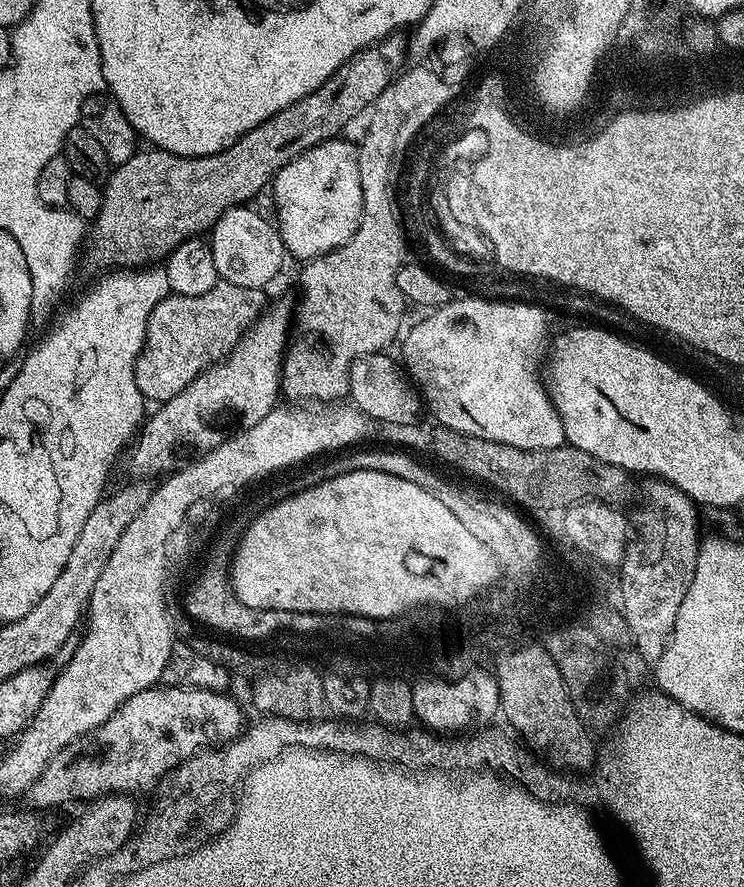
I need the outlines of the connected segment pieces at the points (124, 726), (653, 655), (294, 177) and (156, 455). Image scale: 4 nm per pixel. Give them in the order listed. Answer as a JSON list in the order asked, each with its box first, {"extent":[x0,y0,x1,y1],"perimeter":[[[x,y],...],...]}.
[{"extent":[26,686,245,810],"perimeter":[[[153,686],[142,690],[138,694],[134,694],[130,698],[126,698],[126,702],[122,702],[122,706],[118,706],[118,710],[114,710],[114,714],[110,714],[110,718],[106,718],[106,722],[102,726],[98,726],[94,730],[90,730],[85,736],[79,736],[74,742],[70,742],[70,746],[66,746],[58,754],[54,754],[54,758],[42,770],[39,780],[36,780],[26,793],[26,800],[29,800],[31,807],[36,810],[45,810],[44,808],[56,808],[59,804],[68,804],[71,800],[84,800],[83,802],[91,802],[99,800],[102,796],[110,796],[113,794],[127,794],[133,798],[139,797],[139,792],[155,793],[160,786],[160,781],[168,775],[172,769],[180,764],[184,764],[192,756],[198,755],[205,750],[219,748],[225,744],[235,740],[241,735],[242,729],[245,727],[244,712],[231,700],[227,691],[211,692],[208,689],[198,688],[173,688],[167,686]]]},{"extent":[618,479,702,666],"perimeter":[[[653,479],[646,490],[646,503],[638,507],[630,516],[630,528],[633,536],[624,550],[623,562],[618,566],[620,572],[619,603],[622,607],[625,629],[633,638],[632,644],[642,655],[646,666],[655,665],[661,658],[663,648],[669,643],[675,631],[678,608],[685,598],[690,582],[697,568],[697,554],[702,547],[702,532],[698,530],[699,507],[684,491],[678,490],[672,483]]]},{"extent":[270,138,362,262],"perimeter":[[[337,138],[327,140],[310,150],[306,150],[298,158],[291,160],[273,178],[270,185],[272,200],[276,203],[274,223],[279,228],[284,248],[289,257],[297,256],[300,262],[315,259],[342,246],[351,240],[351,236],[358,230],[359,220],[362,218],[362,178],[358,170],[358,148],[354,143]]]},{"extent":[128,300,293,478],"perimeter":[[[276,300],[273,304],[271,301],[230,355],[201,372],[194,382],[190,382],[190,386],[186,386],[186,390],[163,401],[157,407],[160,409],[143,421],[138,435],[131,441],[132,453],[128,456],[128,464],[136,475],[133,477],[152,478],[148,476],[167,473],[173,467],[172,451],[175,448],[192,447],[196,454],[214,450],[225,440],[226,432],[215,428],[208,419],[222,415],[227,408],[240,415],[240,424],[245,428],[266,417],[282,396],[281,372],[293,328],[293,301]]]}]

